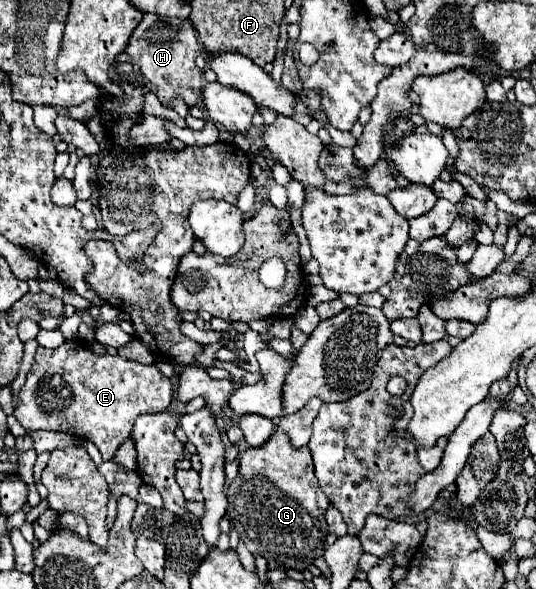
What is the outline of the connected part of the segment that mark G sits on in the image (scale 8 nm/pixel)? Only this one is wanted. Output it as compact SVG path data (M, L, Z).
M276 427L260 447L250 447L240 457L240 473L228 487L228 515L252 555L276 559L290 569L304 571L324 553L328 525L324 513L330 501L314 475L308 447L296 449L290 437Z

